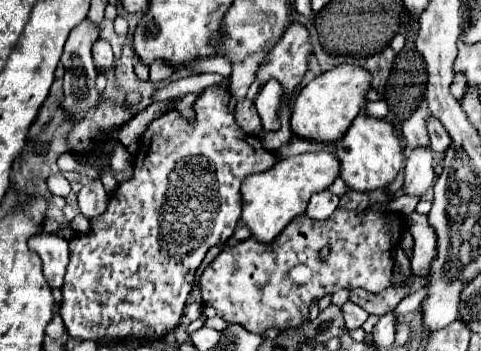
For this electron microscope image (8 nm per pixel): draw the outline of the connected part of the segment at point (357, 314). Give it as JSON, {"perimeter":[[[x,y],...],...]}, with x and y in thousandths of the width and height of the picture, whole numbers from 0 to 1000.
{"perimeter":[[[721,855],[709,883],[713,883],[713,895],[717,895],[721,940],[742,940],[742,934],[751,934],[751,923],[767,906],[767,895],[763,895],[746,866],[738,866],[738,860],[730,860],[730,855]]]}

